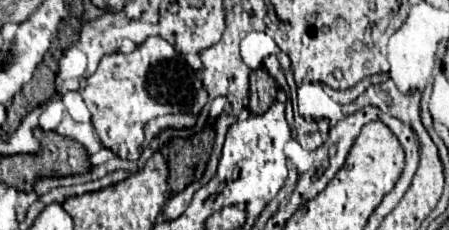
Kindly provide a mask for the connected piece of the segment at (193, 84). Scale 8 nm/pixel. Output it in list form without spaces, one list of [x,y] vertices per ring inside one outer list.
[[[150,36],[146,42],[136,46],[134,52],[114,52],[100,60],[96,72],[80,80],[78,92],[82,94],[88,110],[92,112],[92,124],[106,148],[124,160],[138,160],[150,140],[166,128],[188,128],[194,126],[196,116],[204,108],[208,94],[202,86],[200,76],[186,64],[186,60],[160,36]]]

